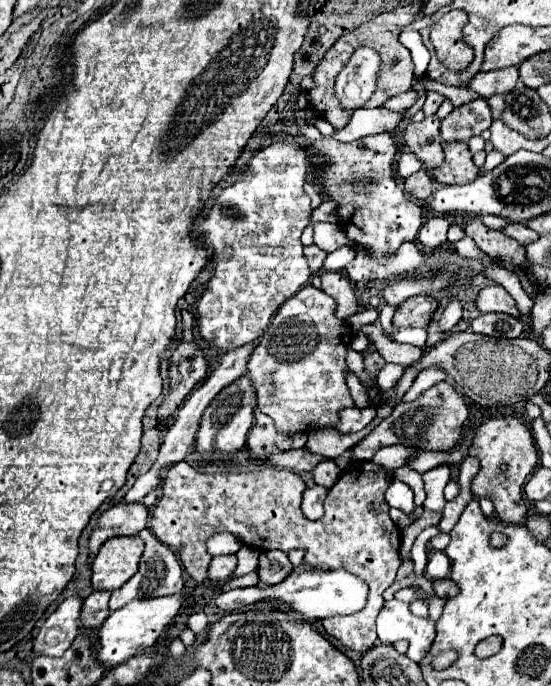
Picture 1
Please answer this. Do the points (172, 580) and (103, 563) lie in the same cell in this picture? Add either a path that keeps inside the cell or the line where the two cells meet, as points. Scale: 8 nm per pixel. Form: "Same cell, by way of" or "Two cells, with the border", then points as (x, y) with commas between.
Two cells, with the border (111, 593), (126, 584), (139, 568), (145, 544), (138, 535)

